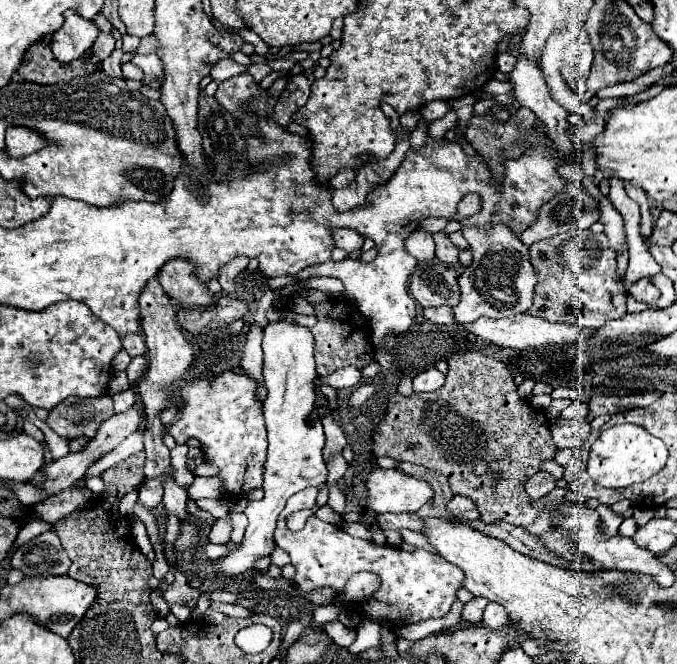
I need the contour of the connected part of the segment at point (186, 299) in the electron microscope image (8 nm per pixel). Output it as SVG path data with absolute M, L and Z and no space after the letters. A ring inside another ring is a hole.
M170 261L170 265L164 265L158 281L166 293L182 305L210 305L214 299L214 295L208 293L208 287L198 281L194 265L186 261Z

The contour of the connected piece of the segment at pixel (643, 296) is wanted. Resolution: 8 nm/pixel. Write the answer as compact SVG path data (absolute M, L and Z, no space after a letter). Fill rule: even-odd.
M640 279L640 281L636 281L632 287L630 287L630 291L628 291L634 299L638 299L638 301L644 301L644 303L650 303L650 305L656 305L656 301L658 301L658 297L660 297L660 291L656 289L656 285L652 283L652 279Z

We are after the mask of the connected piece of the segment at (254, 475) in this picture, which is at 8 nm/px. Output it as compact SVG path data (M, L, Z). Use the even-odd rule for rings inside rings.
M226 371L214 381L198 379L176 393L176 401L182 403L178 419L168 427L168 433L178 441L198 439L204 445L204 461L220 467L218 477L224 481L224 491L232 497L244 497L246 491L262 487L262 461L266 461L266 427L262 421L262 405L256 399L256 383L234 371Z

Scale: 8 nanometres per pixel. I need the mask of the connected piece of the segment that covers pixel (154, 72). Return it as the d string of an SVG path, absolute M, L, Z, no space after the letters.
M150 53L150 55L134 55L131 62L141 67L143 70L145 75L143 83L150 83L154 80L160 83L163 82L164 71L162 69L160 57L158 57L156 53Z

